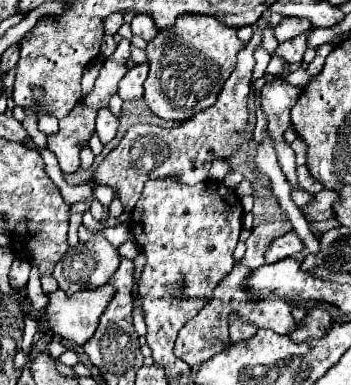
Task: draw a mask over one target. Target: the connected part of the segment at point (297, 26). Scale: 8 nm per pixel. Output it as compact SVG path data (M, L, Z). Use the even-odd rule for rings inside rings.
M284 18L274 28L274 34L276 34L278 42L286 42L290 38L296 38L296 34L302 34L304 30L310 30L310 28L312 28L310 20L304 20L304 18Z

